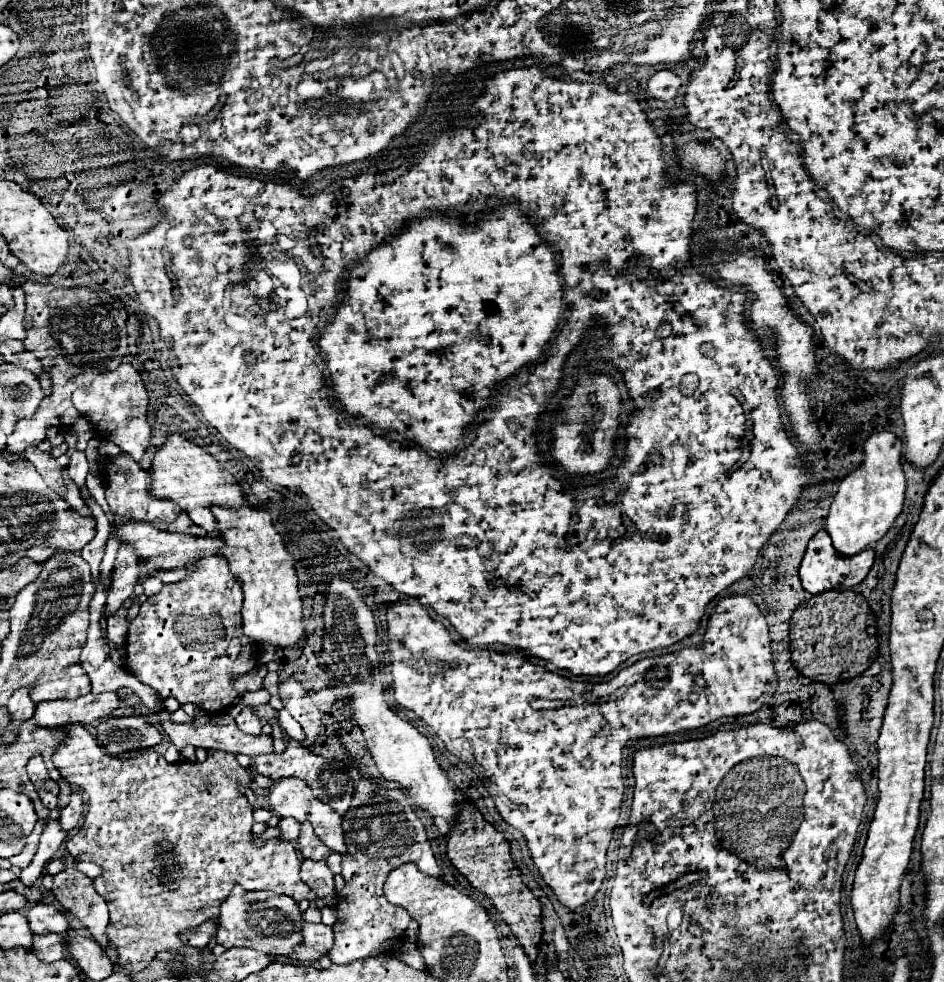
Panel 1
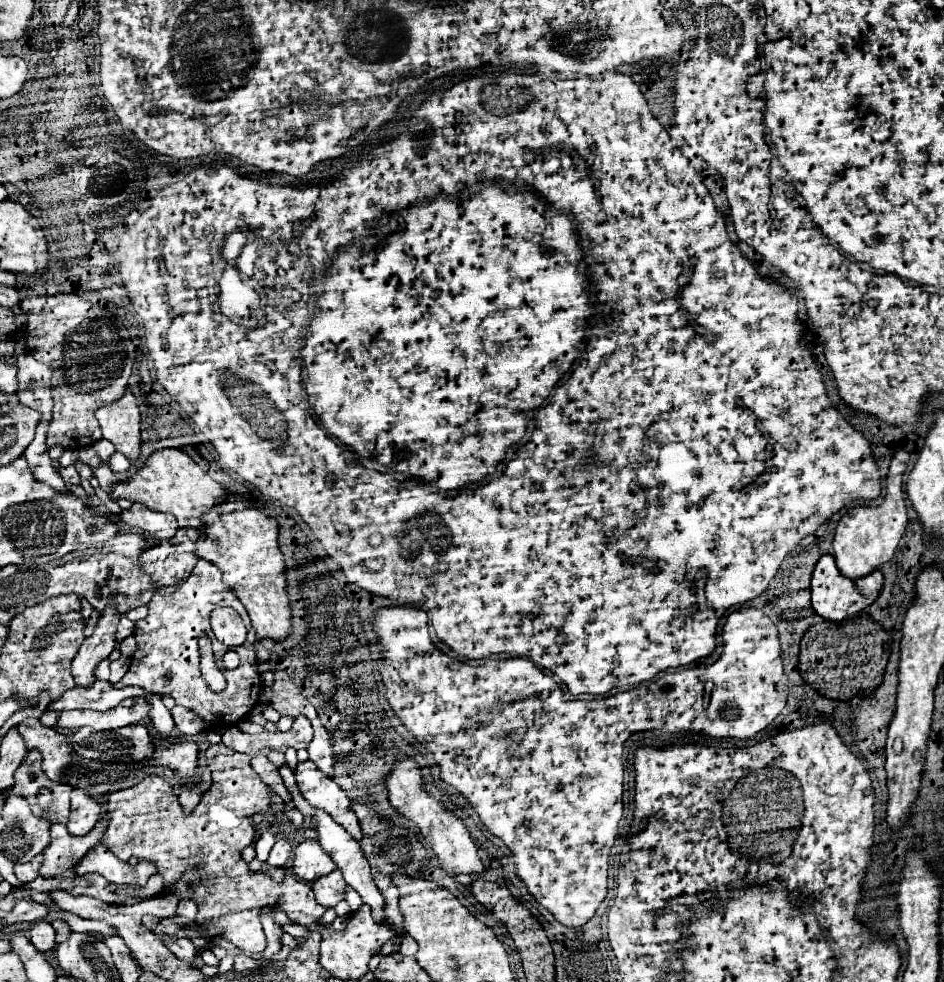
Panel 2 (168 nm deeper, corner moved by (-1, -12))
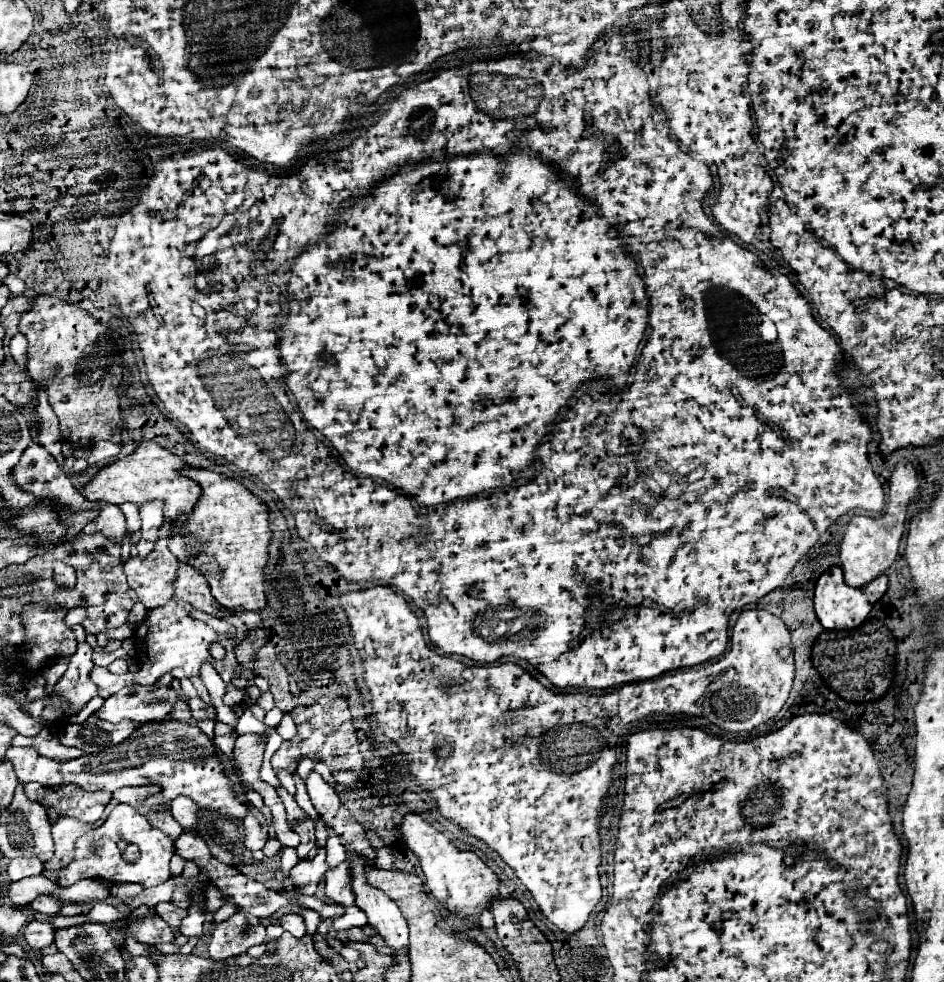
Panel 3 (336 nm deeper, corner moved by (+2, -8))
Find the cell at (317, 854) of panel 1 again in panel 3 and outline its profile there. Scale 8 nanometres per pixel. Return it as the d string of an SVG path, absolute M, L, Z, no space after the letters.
M317 847L317 855L313 859L299 859L299 863L291 867L289 877L305 895L315 895L319 879L325 875L327 869L325 847Z

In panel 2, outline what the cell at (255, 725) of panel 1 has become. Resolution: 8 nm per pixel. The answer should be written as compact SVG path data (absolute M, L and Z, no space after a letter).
M264 755L252 757L252 767L254 767L254 771L260 775L260 779L262 779L262 781L264 781L264 783L266 783L266 785L288 805L288 807L294 807L292 797L290 797L288 789L284 787L278 769L268 761L268 757L264 757Z

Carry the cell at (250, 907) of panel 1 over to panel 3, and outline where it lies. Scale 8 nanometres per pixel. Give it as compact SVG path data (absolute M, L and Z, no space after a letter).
M238 907L237 912L215 927L208 946L209 956L213 960L223 960L245 953L253 945L265 943L265 927L263 925L250 926L246 931L244 909Z

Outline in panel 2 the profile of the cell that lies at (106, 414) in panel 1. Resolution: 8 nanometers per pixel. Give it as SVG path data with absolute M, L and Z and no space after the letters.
M126 391L122 399L100 407L96 419L102 427L104 439L114 443L114 447L130 461L136 461L140 455L140 411L136 397Z

